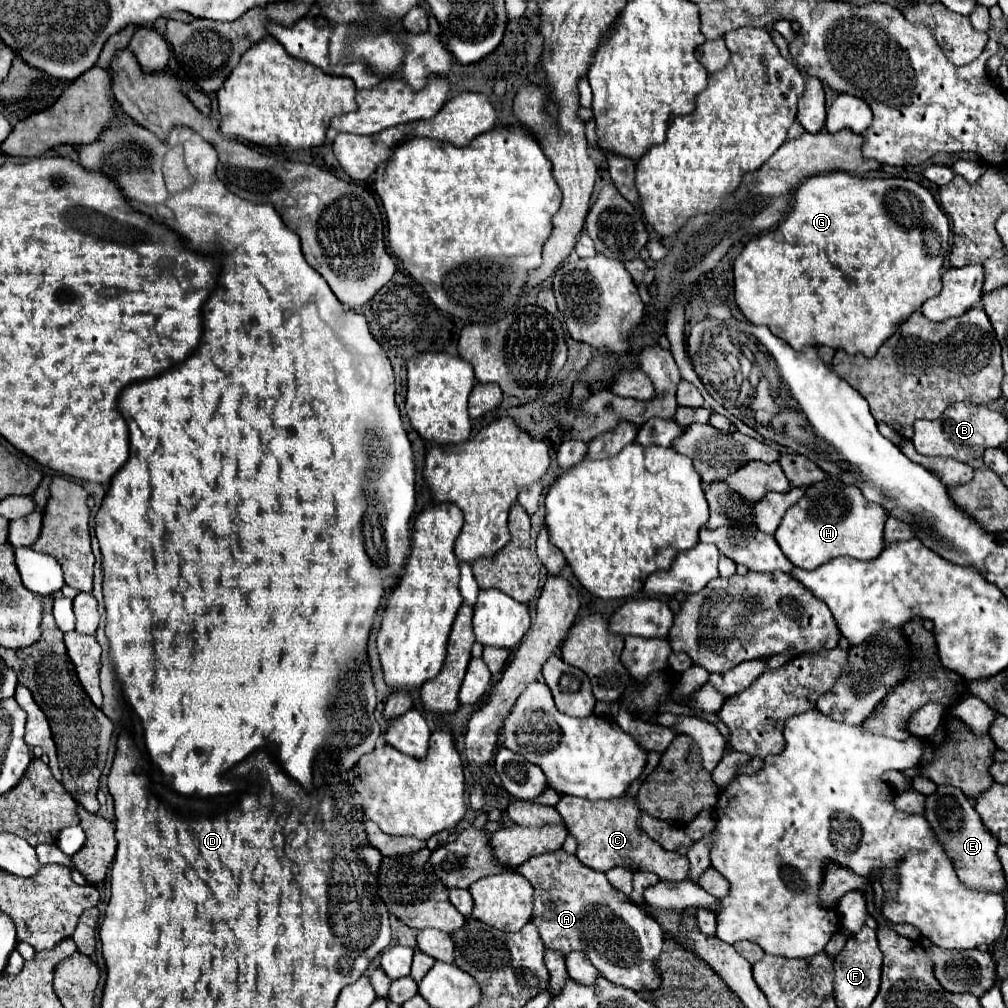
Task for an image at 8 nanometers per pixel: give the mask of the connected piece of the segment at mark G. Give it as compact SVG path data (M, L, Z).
M843 171L813 175L813 179L807 179L793 195L793 207L779 223L779 227L761 237L751 239L743 247L741 255L735 259L733 263L735 301L737 307L743 311L743 315L747 317L747 321L751 321L753 325L769 327L779 339L785 339L793 349L801 349L805 345L815 345L815 347L827 345L833 349L843 349L849 355L863 353L865 357L873 357L881 347L881 343L889 339L913 311L917 311L929 297L935 297L941 291L941 267L947 251L949 251L949 217L939 209L931 191L921 183L915 183L911 179L901 179L901 177L867 179Z

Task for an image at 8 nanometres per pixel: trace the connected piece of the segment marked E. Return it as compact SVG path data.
M941 785L937 789L937 793L929 795L923 817L929 821L935 837L941 841L947 857L951 859L951 863L955 867L959 881L965 887L1005 895L1007 883L1005 883L1001 863L997 859L999 841L985 829L983 821L979 819L979 813L971 805L971 801L957 787Z

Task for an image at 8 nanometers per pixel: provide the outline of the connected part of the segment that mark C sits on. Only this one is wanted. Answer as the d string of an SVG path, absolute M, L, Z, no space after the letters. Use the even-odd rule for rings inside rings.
M563 795L555 809L565 819L565 827L577 839L577 857L595 871L609 871L615 865L627 865L631 871L653 871L665 881L683 881L689 875L687 855L665 851L645 831L637 827L641 809L635 799L609 799L609 801L587 801L579 797Z

